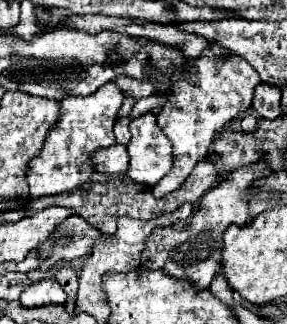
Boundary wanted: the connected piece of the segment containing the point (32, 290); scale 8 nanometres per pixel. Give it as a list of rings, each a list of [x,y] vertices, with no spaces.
[[[39,280],[37,284],[31,284],[21,294],[23,306],[45,306],[45,304],[65,304],[67,294],[63,294],[63,288],[55,280]]]

